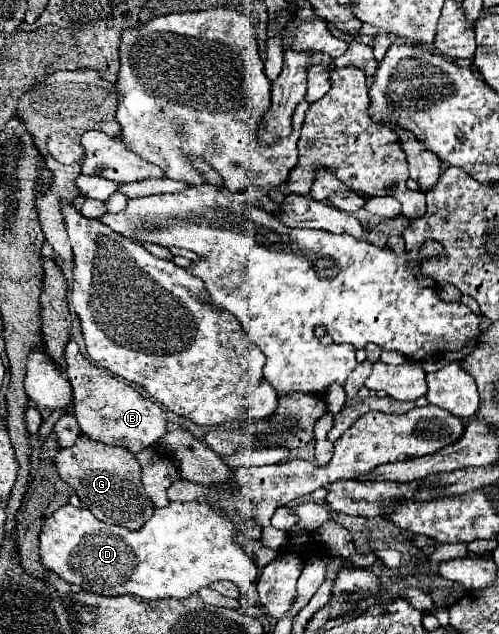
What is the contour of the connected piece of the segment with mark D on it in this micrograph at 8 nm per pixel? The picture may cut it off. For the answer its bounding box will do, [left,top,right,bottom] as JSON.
[40,502,258,600]

